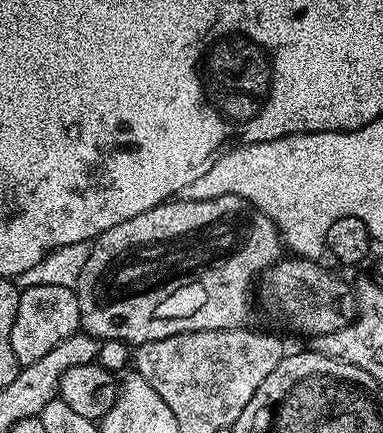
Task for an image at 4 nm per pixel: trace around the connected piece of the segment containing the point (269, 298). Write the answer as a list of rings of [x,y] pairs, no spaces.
[[[281,257],[264,272],[258,283],[258,299],[284,327],[300,331],[309,337],[338,333],[346,325],[356,322],[356,293],[353,284],[347,283],[315,259]]]

